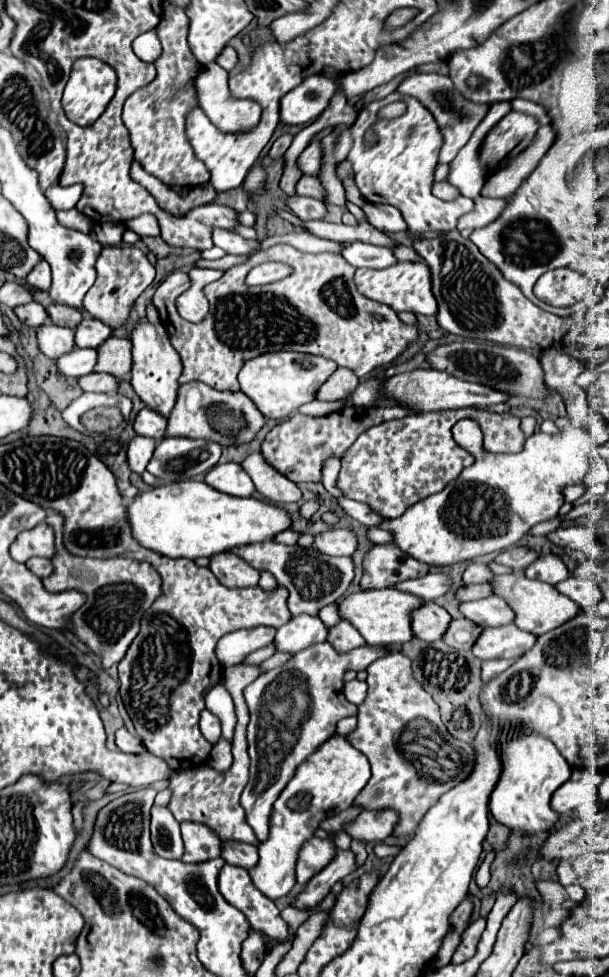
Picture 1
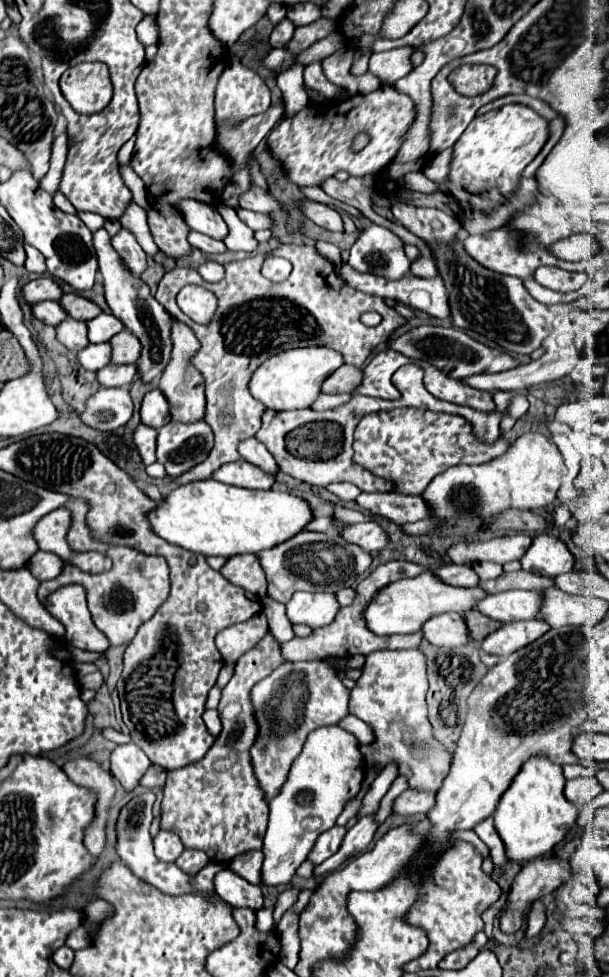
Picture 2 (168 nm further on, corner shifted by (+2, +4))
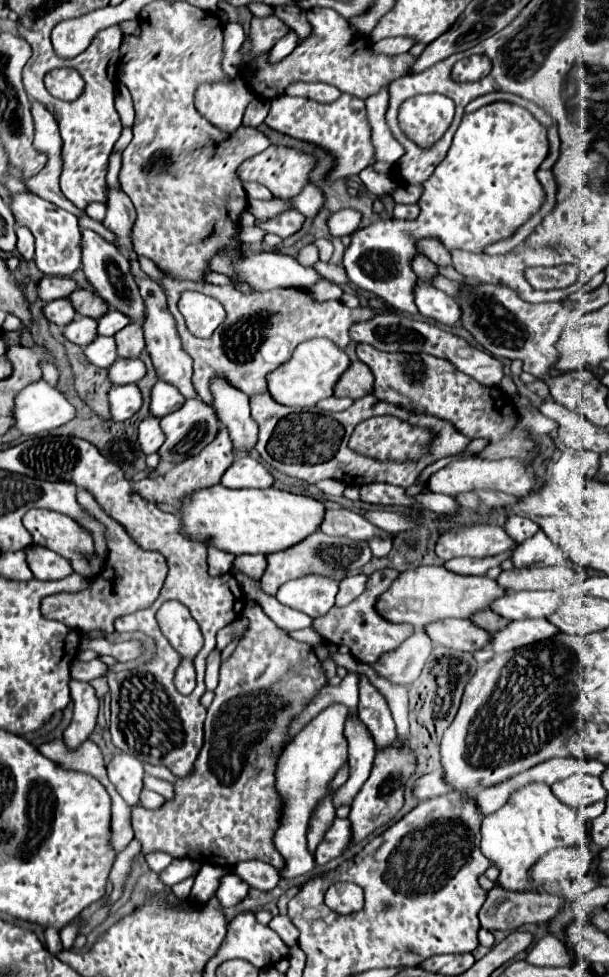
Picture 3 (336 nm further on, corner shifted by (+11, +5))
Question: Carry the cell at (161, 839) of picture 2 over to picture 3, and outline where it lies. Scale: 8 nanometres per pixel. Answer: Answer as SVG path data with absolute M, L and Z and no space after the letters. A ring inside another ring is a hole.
M150 853L150 855L146 855L146 863L156 873L162 873L164 867L170 865L170 861L172 861L172 857L168 853Z

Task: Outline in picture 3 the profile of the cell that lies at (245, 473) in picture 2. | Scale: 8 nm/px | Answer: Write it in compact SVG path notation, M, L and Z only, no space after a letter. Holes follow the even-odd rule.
M240 457L232 463L232 467L222 475L222 485L230 489L246 489L246 487L272 487L274 477L268 469L252 457Z

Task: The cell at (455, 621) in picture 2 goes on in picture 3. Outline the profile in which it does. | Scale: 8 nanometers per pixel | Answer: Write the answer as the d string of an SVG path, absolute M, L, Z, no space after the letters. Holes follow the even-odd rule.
M442 619L428 625L426 633L438 645L470 653L484 649L492 639L488 631L476 627L470 619Z

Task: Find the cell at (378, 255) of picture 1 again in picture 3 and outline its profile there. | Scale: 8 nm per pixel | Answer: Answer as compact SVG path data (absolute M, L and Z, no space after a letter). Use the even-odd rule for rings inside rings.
M490 103L474 113L462 117L462 123L454 135L452 147L446 159L436 167L434 175L424 181L424 191L418 204L420 215L414 221L400 219L378 219L376 223L358 229L352 235L352 243L344 253L344 269L358 289L370 291L382 301L388 301L390 307L418 315L414 303L414 285L416 273L412 271L412 259L420 253L416 243L420 239L438 239L448 251L462 249L470 253L482 253L488 245L510 237L520 225L524 225L544 203L544 187L536 177L540 163L548 155L546 127L542 127L524 107L512 103Z

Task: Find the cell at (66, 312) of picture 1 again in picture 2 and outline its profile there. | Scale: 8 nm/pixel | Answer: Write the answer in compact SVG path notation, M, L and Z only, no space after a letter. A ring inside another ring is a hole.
M65 294L61 300L59 300L61 308L75 320L81 320L81 322L87 322L95 316L101 314L101 308L93 302L89 302L87 298L81 298L79 294Z

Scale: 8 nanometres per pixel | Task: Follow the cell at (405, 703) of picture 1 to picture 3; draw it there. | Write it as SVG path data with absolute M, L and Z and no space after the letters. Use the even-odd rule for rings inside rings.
M416 629L398 649L386 653L372 667L392 683L414 683L432 651L432 641L424 629Z

